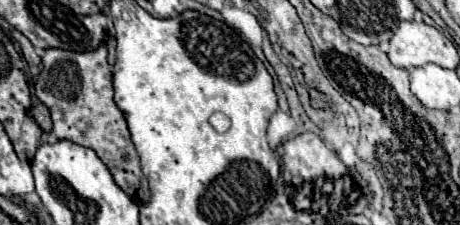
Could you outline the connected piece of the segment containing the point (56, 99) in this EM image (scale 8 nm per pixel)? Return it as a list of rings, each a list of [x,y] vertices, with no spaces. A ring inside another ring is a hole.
[[[106,43],[86,53],[46,49],[42,55],[42,73],[34,81],[34,93],[38,101],[50,109],[56,139],[68,139],[94,149],[122,191],[136,199],[136,203],[148,201],[148,179],[140,169],[140,159],[130,141],[124,115],[114,103],[112,67],[106,61]]]

